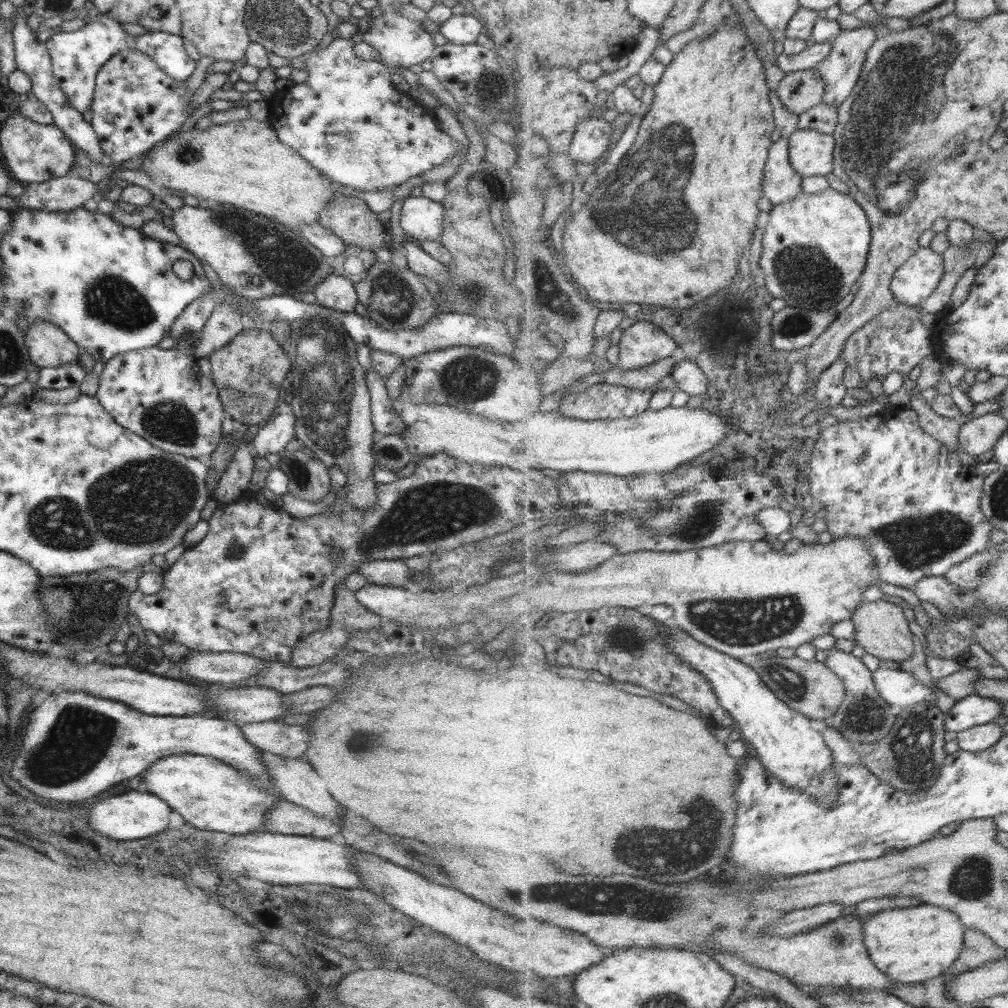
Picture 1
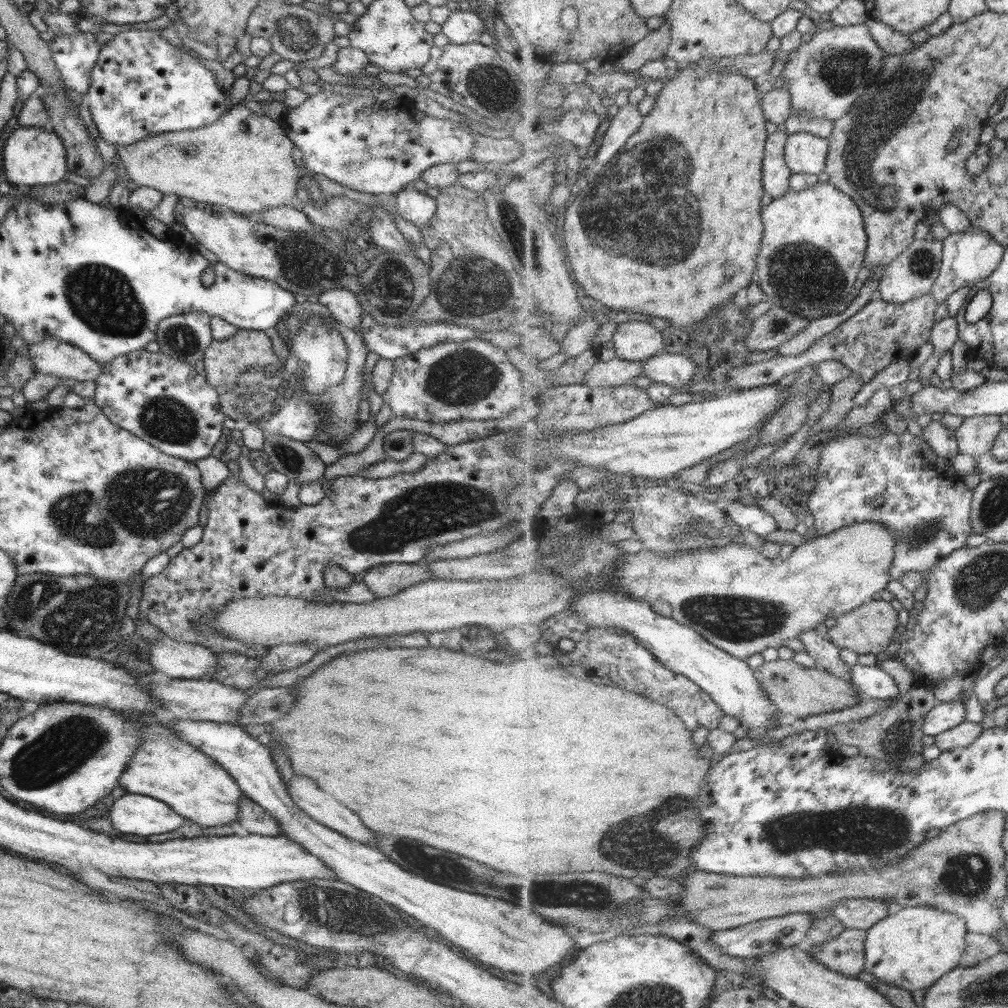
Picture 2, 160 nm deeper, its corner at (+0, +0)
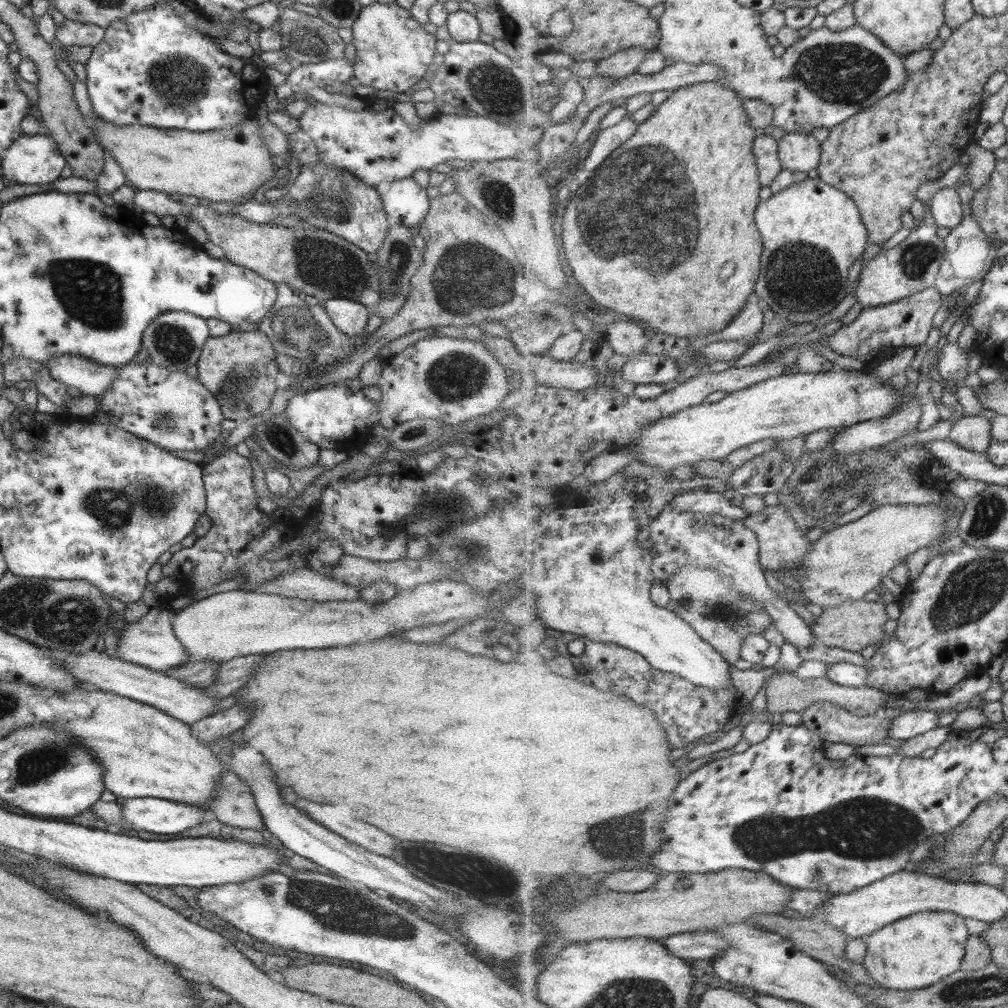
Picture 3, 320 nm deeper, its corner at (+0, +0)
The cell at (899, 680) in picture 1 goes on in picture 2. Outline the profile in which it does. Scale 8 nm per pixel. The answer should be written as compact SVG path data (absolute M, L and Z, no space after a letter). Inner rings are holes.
M854 664L851 675L853 675L852 682L856 684L856 688L866 697L882 700L886 698L896 698L895 700L897 700L901 697L899 686L893 680L893 676L889 676L885 670L881 670L876 664L875 666Z

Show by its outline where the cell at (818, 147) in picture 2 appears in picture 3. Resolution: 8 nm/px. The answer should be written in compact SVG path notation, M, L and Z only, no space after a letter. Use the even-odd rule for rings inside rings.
M787 132L778 140L778 153L785 169L809 172L819 166L822 143L812 133Z

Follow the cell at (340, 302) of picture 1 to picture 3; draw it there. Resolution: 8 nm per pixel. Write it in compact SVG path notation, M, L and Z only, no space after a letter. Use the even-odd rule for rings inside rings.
M331 298L321 304L329 320L347 336L359 336L364 332L369 311L352 300Z

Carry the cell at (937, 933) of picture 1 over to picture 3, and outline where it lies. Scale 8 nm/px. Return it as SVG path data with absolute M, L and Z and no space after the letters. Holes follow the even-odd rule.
M947 911L918 912L901 918L867 936L868 952L863 967L880 986L887 989L906 991L933 986L941 982L946 976L962 970L969 938L969 928L965 924L964 916Z

